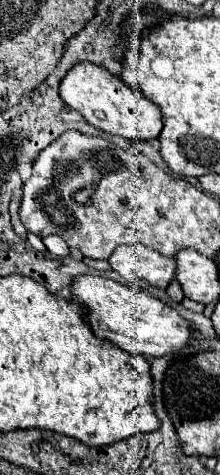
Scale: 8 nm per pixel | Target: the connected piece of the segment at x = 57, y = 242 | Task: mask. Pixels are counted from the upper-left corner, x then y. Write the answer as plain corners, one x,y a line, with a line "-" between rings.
49,235
49,237
43,239
43,243
47,245
47,251
57,255
57,257
67,257
69,255
69,247
59,235

